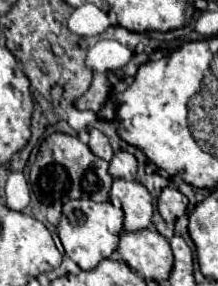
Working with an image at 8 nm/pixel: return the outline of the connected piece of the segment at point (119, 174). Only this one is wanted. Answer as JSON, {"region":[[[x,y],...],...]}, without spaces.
{"region":[[[117,151],[111,159],[111,167],[109,173],[115,179],[125,179],[125,181],[133,181],[137,175],[137,159],[127,153],[127,151]]]}

